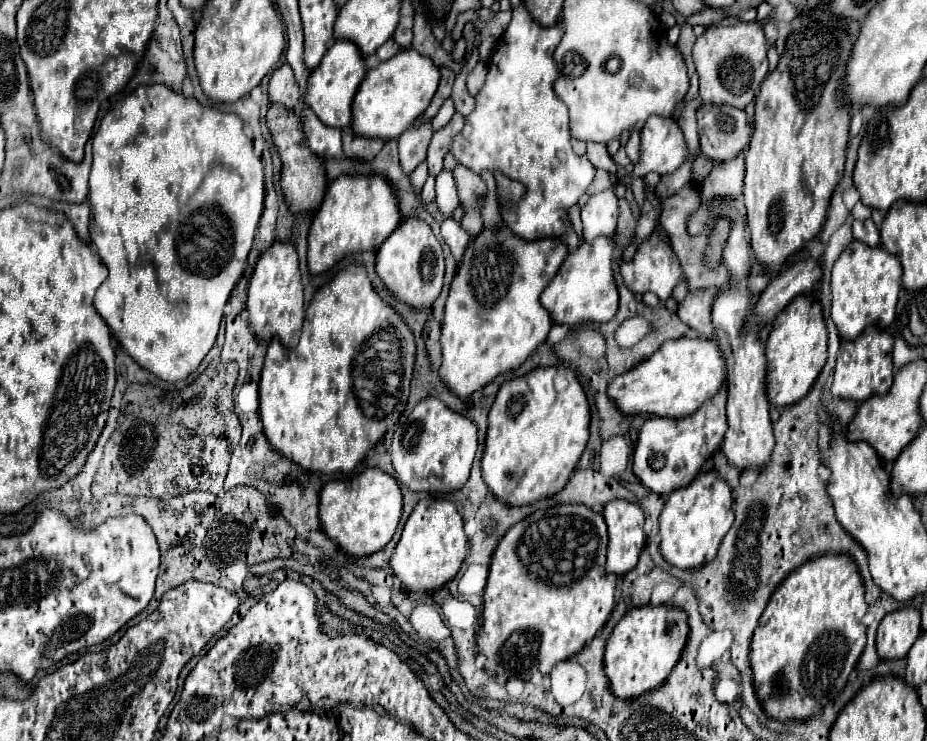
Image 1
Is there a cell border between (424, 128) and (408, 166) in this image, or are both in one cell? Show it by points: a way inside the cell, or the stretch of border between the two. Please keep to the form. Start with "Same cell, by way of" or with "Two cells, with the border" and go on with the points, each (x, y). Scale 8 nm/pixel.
Same cell, by way of (406, 147)

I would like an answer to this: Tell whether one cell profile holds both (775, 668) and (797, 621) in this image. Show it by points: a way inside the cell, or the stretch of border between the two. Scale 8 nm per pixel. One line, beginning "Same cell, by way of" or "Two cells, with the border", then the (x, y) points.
Same cell, by way of (781, 639)

